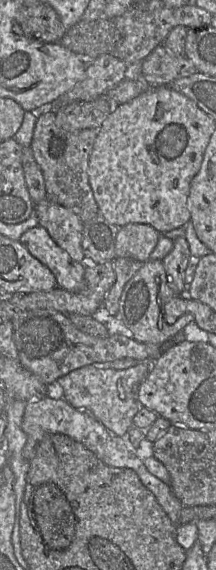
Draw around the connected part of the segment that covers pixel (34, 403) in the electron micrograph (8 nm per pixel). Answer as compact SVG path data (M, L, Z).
M46 396L41 399L28 401L23 415L22 430L27 436L23 456L28 461L34 458L36 447L45 435L64 434L82 443L105 464L112 467L129 468L133 470L137 473L143 485L154 494L171 522L177 526L178 544L188 551L198 540L198 527L194 522L183 525L179 524L179 516L183 505L173 494L170 486L147 470L143 461L136 454L129 451L123 437L114 434L88 413L74 408L64 398Z

